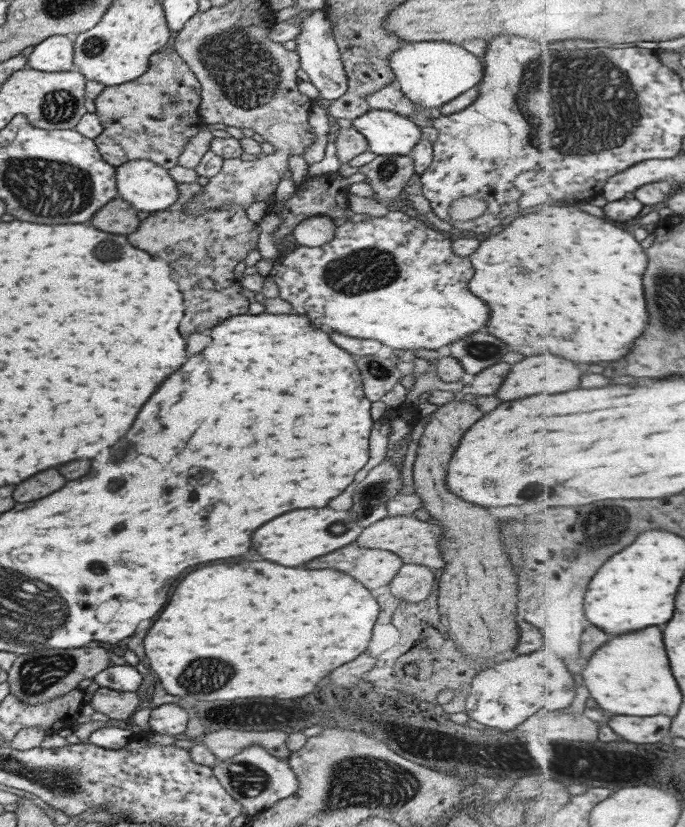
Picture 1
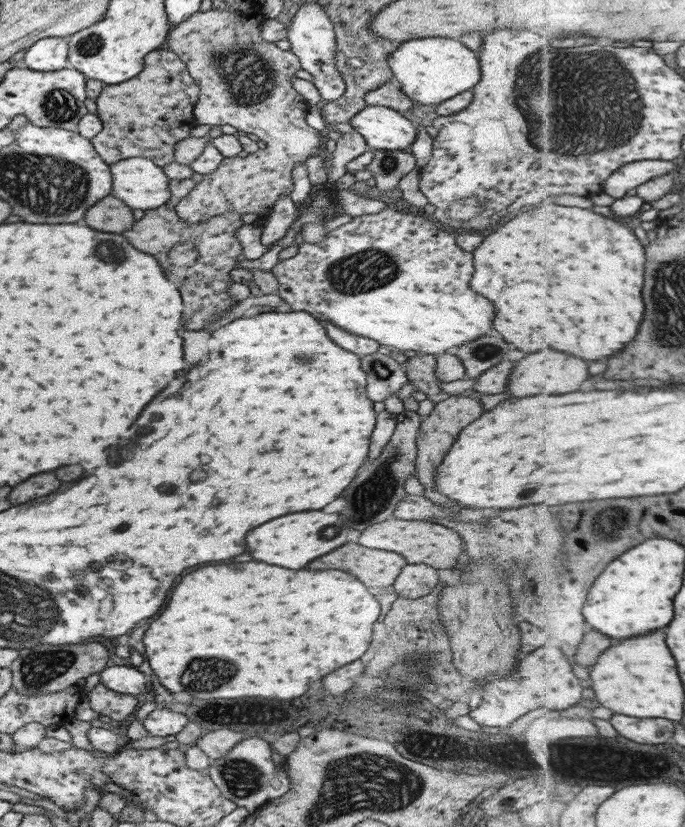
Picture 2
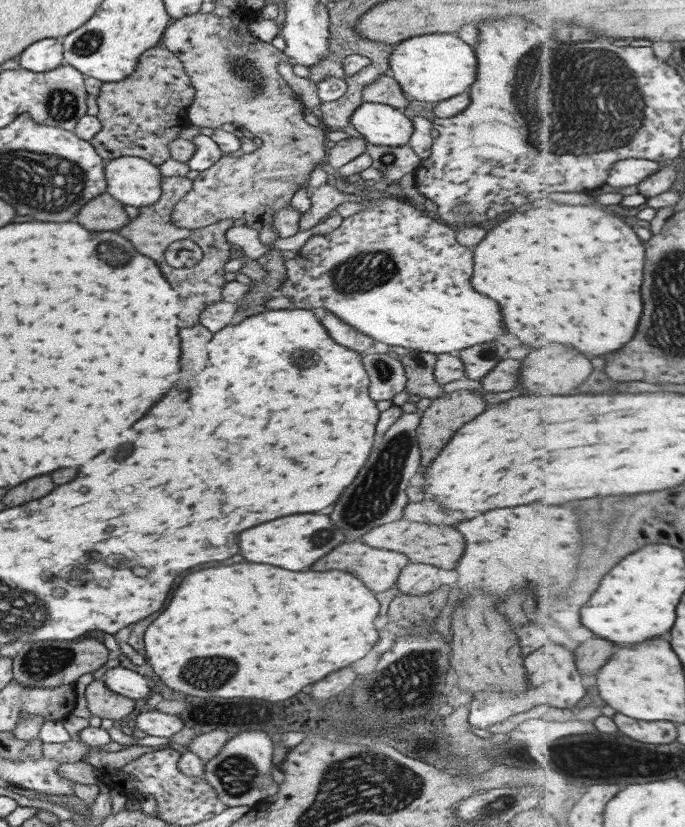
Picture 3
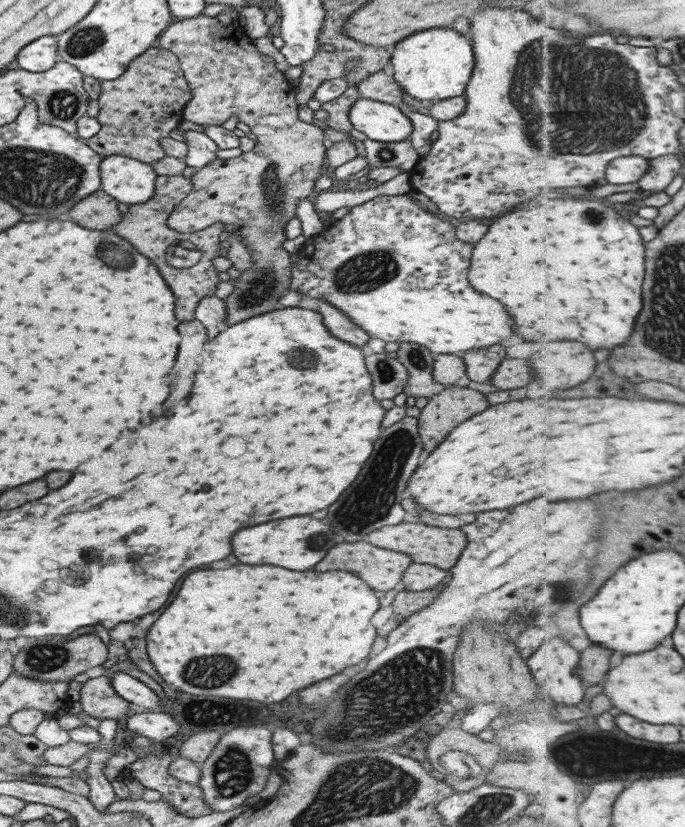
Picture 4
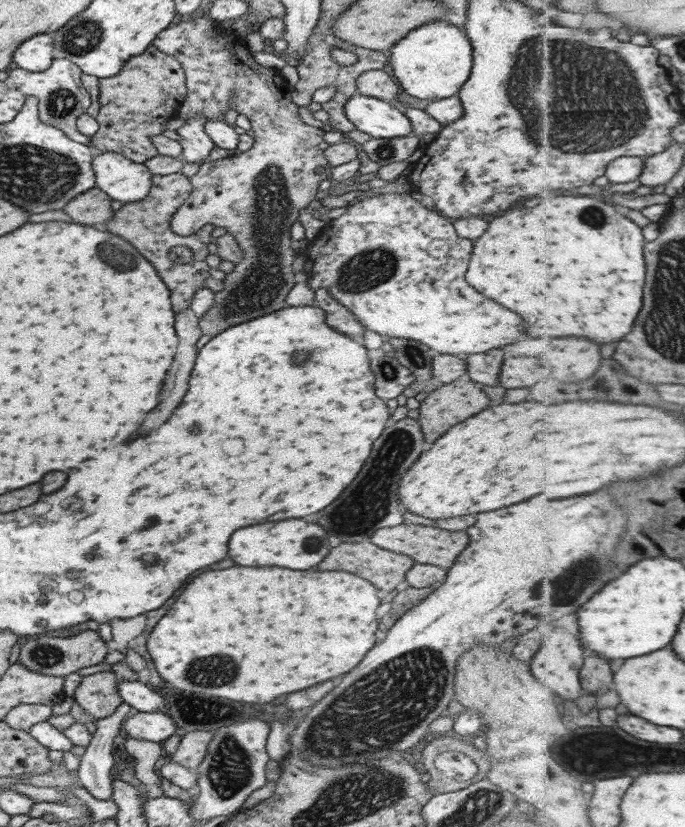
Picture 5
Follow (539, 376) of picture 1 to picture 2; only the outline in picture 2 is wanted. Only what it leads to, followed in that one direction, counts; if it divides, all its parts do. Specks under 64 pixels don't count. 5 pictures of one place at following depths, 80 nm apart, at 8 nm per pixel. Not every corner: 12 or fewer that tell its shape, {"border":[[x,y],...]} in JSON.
{"border":[[559,350],[515,362],[509,396],[567,394],[589,364]]}

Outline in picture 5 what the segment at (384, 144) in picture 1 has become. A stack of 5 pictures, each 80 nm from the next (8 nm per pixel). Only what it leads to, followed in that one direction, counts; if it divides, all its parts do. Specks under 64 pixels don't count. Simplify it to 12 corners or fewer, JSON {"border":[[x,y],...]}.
{"border":[[356,93],[346,119],[370,138],[399,138],[411,123],[385,101]]}

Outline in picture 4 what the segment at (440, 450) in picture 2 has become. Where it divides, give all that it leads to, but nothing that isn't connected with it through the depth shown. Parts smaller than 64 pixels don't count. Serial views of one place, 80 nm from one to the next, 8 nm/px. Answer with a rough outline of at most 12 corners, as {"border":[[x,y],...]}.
{"border":[[444,387],[416,418],[429,454],[451,428],[487,408],[481,392]]}

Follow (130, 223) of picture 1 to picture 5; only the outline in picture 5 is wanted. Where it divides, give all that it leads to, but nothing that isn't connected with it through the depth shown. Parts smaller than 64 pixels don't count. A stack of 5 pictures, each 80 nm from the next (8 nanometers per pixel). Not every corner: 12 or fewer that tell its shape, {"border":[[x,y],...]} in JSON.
{"border":[[99,188],[65,204],[77,224],[109,222],[112,199]]}

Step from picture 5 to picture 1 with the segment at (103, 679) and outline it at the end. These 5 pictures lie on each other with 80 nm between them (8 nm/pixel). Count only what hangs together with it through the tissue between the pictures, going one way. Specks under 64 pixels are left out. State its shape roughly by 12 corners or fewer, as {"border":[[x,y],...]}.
{"border":[[98,687],[88,704],[108,719],[136,712],[136,692]]}

